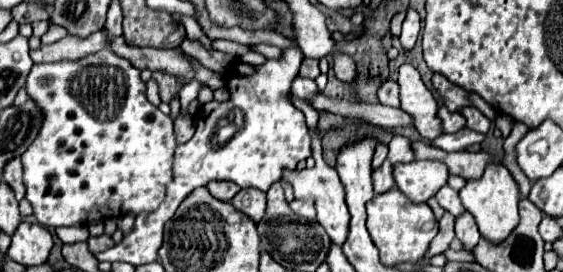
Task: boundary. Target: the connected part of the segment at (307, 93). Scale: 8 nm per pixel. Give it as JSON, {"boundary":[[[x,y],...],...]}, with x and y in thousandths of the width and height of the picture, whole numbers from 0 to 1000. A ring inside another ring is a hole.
{"boundary":[[[526,279],[526,287],[522,287],[522,309],[519,309],[519,324],[515,324],[515,338],[519,338],[522,353],[536,360],[536,368],[547,368],[558,338],[565,338],[565,324],[561,324],[558,294],[547,294],[547,287],[533,287],[533,279]]]}

